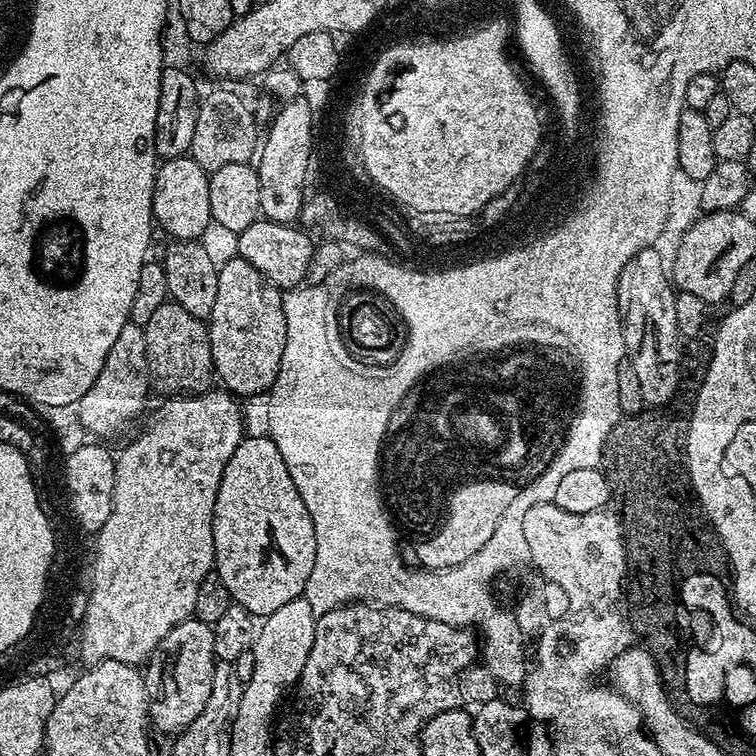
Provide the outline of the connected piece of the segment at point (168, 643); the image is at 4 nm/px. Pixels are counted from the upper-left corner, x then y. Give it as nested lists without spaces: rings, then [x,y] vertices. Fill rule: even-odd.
[[[189,618],[182,621],[158,642],[142,675],[148,691],[148,715],[159,731],[179,734],[192,725],[202,710],[206,710],[217,663],[212,625],[201,620]]]

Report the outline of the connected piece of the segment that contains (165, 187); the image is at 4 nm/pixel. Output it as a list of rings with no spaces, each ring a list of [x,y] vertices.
[[[188,154],[164,160],[156,169],[154,198],[152,199],[152,219],[164,232],[172,235],[173,241],[199,240],[202,230],[212,223],[210,214],[209,173],[204,172],[198,162]]]

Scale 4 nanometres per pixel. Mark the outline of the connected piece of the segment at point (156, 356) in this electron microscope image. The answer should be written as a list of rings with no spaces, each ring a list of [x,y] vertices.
[[[166,302],[150,314],[150,322],[144,325],[146,334],[146,362],[148,378],[153,389],[168,392],[169,397],[190,396],[207,392],[214,384],[212,366],[212,347],[208,325],[203,320],[194,318],[182,306]]]

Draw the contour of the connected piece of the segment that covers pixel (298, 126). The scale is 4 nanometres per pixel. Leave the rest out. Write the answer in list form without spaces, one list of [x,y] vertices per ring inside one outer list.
[[[291,98],[285,99],[279,106],[281,108],[277,110],[268,133],[263,133],[262,143],[258,148],[260,164],[255,165],[262,190],[260,214],[263,219],[275,223],[295,225],[300,211],[303,213],[306,208],[306,191],[304,192],[303,184],[310,173],[310,167],[305,161],[314,160],[314,132],[308,129],[313,105],[309,101],[304,101],[304,98]]]

